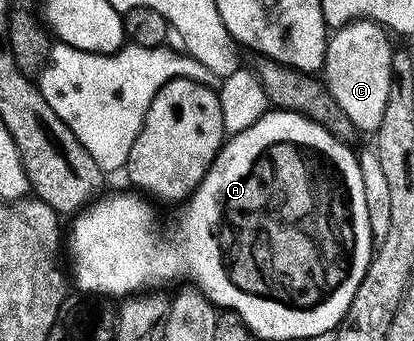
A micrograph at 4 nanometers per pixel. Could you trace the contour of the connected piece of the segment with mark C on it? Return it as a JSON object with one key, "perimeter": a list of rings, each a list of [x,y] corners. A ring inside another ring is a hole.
{"perimeter":[[[352,20],[336,29],[328,37],[325,46],[325,62],[323,65],[323,83],[329,92],[329,99],[339,106],[343,114],[352,122],[354,129],[366,128],[370,134],[376,133],[383,122],[384,110],[387,107],[387,98],[391,87],[391,60],[395,51],[395,44],[389,41],[390,33],[384,24],[377,24],[374,20]]]}

